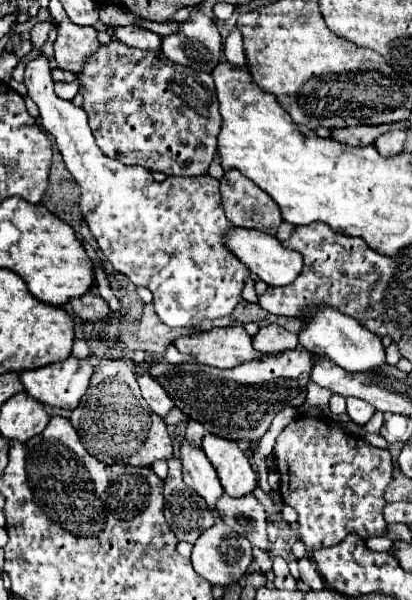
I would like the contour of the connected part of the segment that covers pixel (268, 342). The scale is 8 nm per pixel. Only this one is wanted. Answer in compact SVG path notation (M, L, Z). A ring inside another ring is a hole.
M280 325L262 327L260 333L254 337L254 347L260 353L282 353L296 347L296 333L282 329Z

